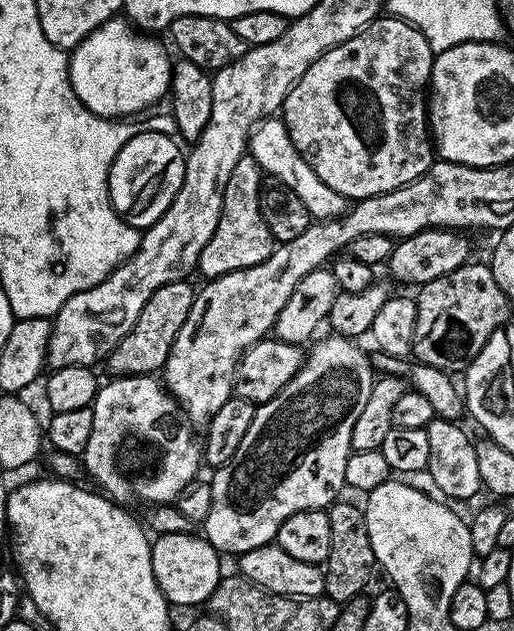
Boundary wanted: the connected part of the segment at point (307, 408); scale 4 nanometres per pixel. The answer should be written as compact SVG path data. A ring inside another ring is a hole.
M336 333L329 337L323 342L315 341L292 380L288 380L272 400L255 409L252 424L240 448L236 448L236 456L213 471L214 478L210 482L212 508L208 508L204 537L223 555L237 556L252 548L271 545L277 539L280 524L284 524L288 516L305 510L326 510L346 486L346 469L352 453L352 428L372 392L376 370L355 339Z

